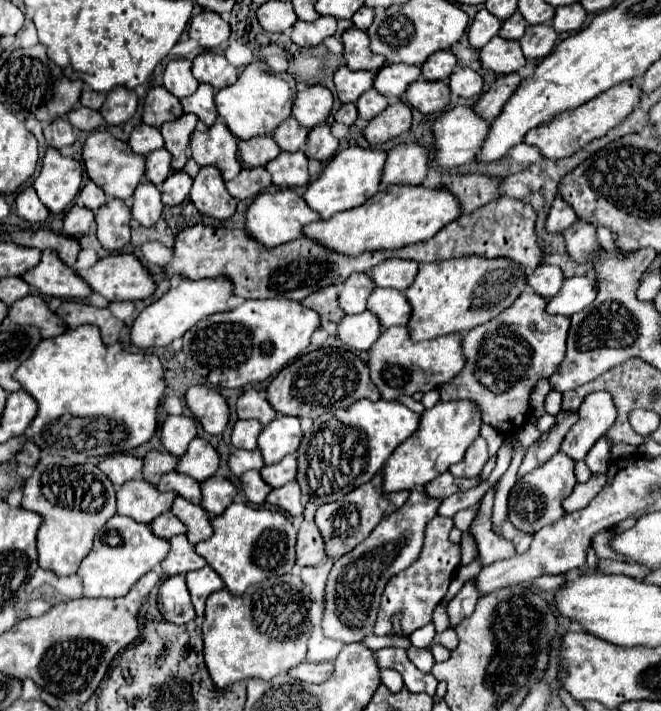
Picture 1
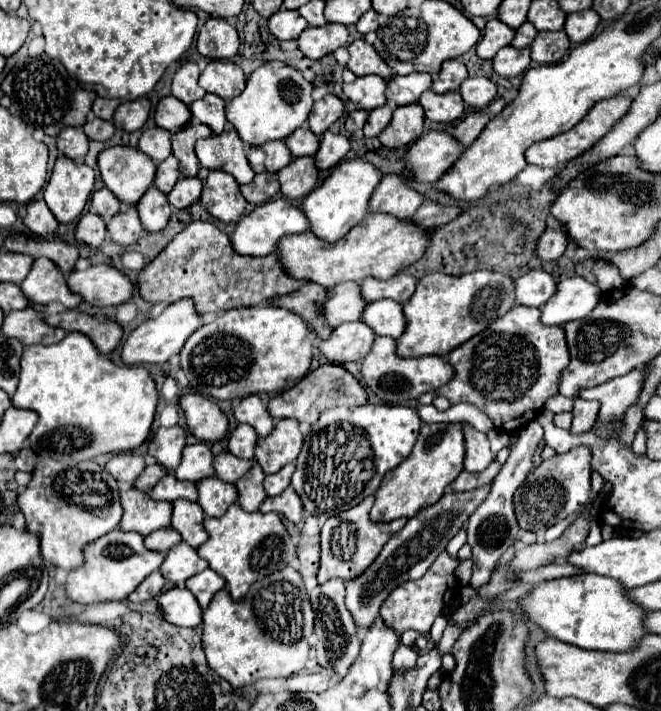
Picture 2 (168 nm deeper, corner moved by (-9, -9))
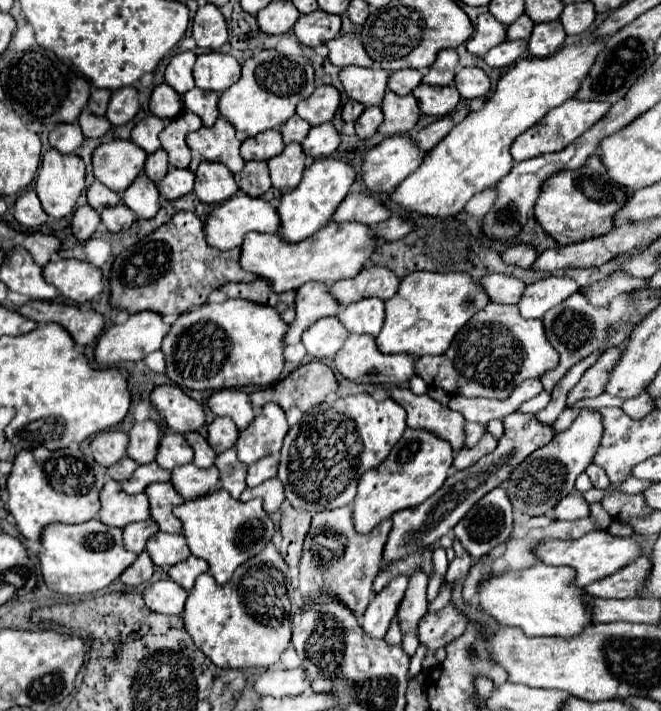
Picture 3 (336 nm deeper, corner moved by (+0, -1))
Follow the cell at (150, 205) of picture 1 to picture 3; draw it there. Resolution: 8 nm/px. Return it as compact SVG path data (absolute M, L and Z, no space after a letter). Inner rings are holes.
M140 175L124 191L124 205L132 209L138 219L152 219L160 209L158 187L146 175Z

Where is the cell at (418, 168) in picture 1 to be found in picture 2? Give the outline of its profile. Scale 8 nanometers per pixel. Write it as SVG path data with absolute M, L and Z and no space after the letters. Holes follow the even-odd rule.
M385 175L375 187L369 199L369 213L387 213L399 221L409 221L417 207L423 203L423 195L409 189L409 181L399 175Z

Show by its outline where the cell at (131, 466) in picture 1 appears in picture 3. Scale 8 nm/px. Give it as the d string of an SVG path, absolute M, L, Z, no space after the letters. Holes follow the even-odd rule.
M122 431L98 433L90 443L94 459L104 467L112 467L112 463L118 463L122 457L126 457L126 447L128 435Z

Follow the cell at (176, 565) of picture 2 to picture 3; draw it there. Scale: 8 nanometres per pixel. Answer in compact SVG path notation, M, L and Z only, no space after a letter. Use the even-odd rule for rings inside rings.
M156 533L152 539L148 539L146 551L154 561L154 565L164 569L190 557L190 549L186 545L184 535L170 535L170 533Z

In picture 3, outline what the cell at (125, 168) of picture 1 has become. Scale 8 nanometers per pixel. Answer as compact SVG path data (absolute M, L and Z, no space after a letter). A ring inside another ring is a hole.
M112 139L98 145L92 153L94 175L112 191L122 193L142 173L146 153L132 141Z

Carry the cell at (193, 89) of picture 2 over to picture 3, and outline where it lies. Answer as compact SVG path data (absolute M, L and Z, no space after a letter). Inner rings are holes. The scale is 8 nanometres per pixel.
M184 51L174 55L166 67L166 73L164 73L166 83L180 95L184 95L194 87L194 77L192 77L194 61L196 61L196 55L192 51Z

